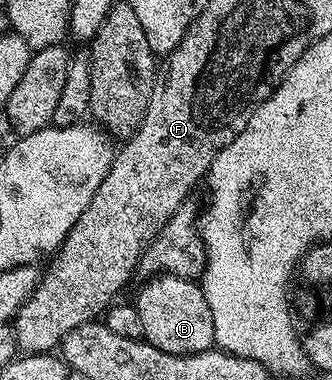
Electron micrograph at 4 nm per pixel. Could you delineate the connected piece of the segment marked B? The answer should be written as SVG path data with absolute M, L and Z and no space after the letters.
M156 274L149 280L152 281L134 297L138 318L142 318L144 340L166 354L194 356L199 352L209 351L216 343L214 338L214 314L210 314L210 306L204 297L203 287L197 281L187 280L181 276Z

